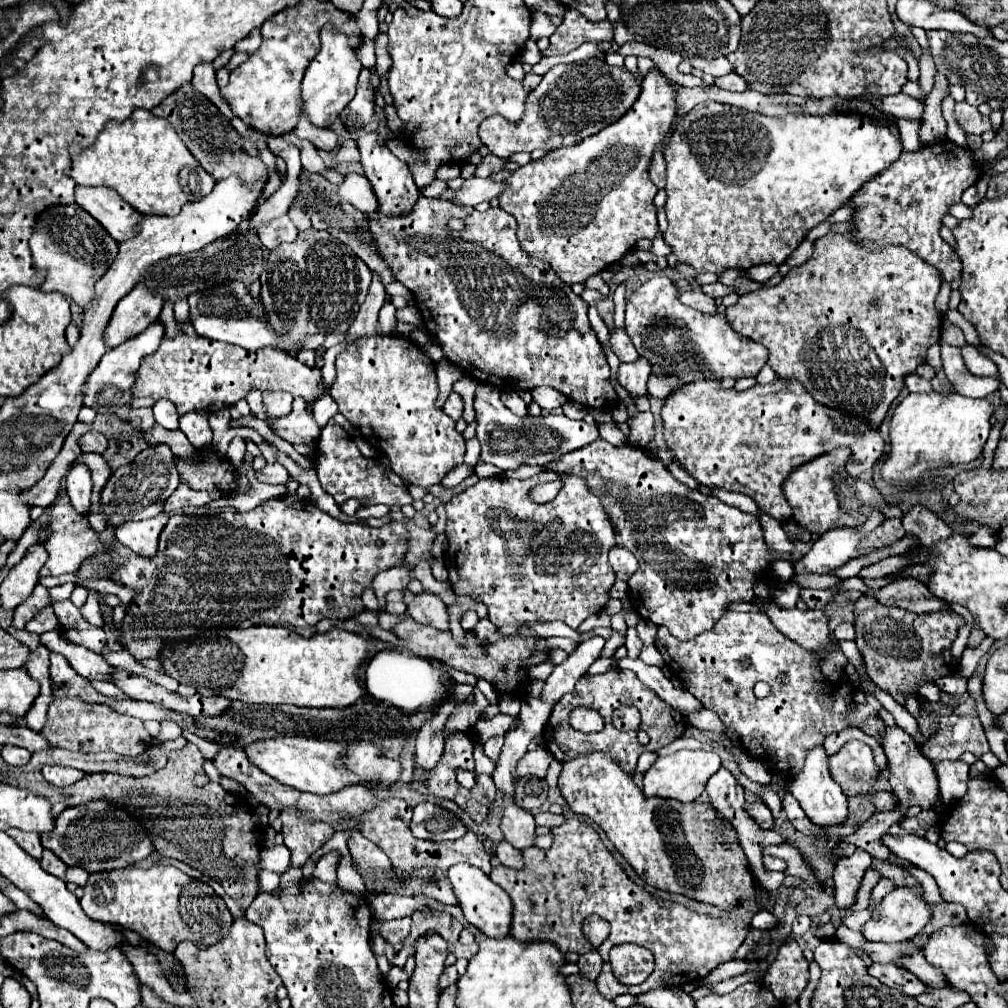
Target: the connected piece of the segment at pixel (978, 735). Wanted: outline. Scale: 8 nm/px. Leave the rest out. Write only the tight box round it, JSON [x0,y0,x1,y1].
[921,713,989,763]

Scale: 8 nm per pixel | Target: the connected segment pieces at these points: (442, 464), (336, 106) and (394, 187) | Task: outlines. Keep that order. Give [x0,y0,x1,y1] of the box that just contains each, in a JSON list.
[[329,335,465,487],[301,25,361,129],[357,131,421,215]]

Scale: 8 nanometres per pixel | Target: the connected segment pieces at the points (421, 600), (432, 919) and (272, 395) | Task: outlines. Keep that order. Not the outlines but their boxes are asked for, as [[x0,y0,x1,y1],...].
[[407,591,449,631],[409,909,463,943],[263,391,293,419]]

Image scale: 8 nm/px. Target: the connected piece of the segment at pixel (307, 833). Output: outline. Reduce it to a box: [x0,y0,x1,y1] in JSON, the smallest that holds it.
[281,809,341,867]

